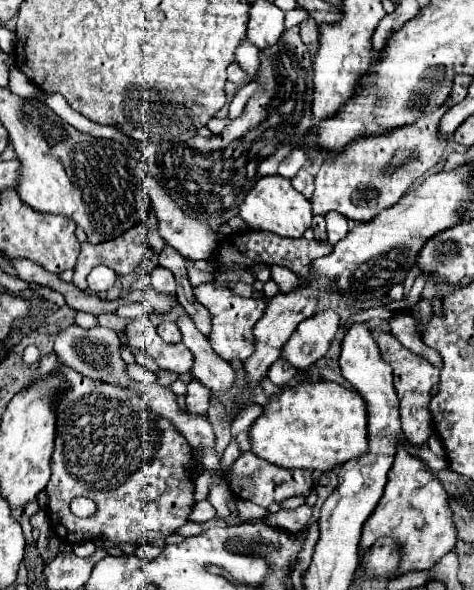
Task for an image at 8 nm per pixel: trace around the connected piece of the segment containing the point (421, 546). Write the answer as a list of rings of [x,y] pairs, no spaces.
[[[397,444],[395,462],[387,478],[383,498],[365,522],[359,548],[367,548],[381,536],[391,536],[399,544],[405,544],[405,564],[401,564],[403,574],[409,570],[429,570],[447,552],[451,552],[457,542],[453,510],[449,510],[449,494],[445,492],[441,480],[427,468],[427,464],[407,452],[405,444]]]

